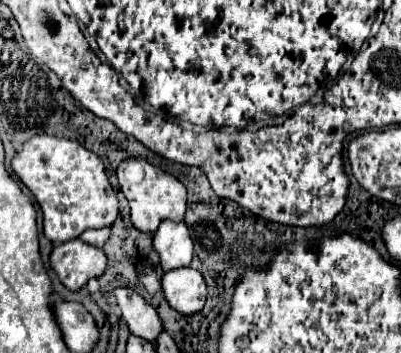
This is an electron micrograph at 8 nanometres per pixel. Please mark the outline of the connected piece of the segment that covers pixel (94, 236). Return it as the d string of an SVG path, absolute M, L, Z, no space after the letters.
M103 227L103 229L91 229L91 231L83 233L79 239L89 243L89 245L93 245L93 247L103 247L105 241L109 239L109 235L111 235L111 229Z

